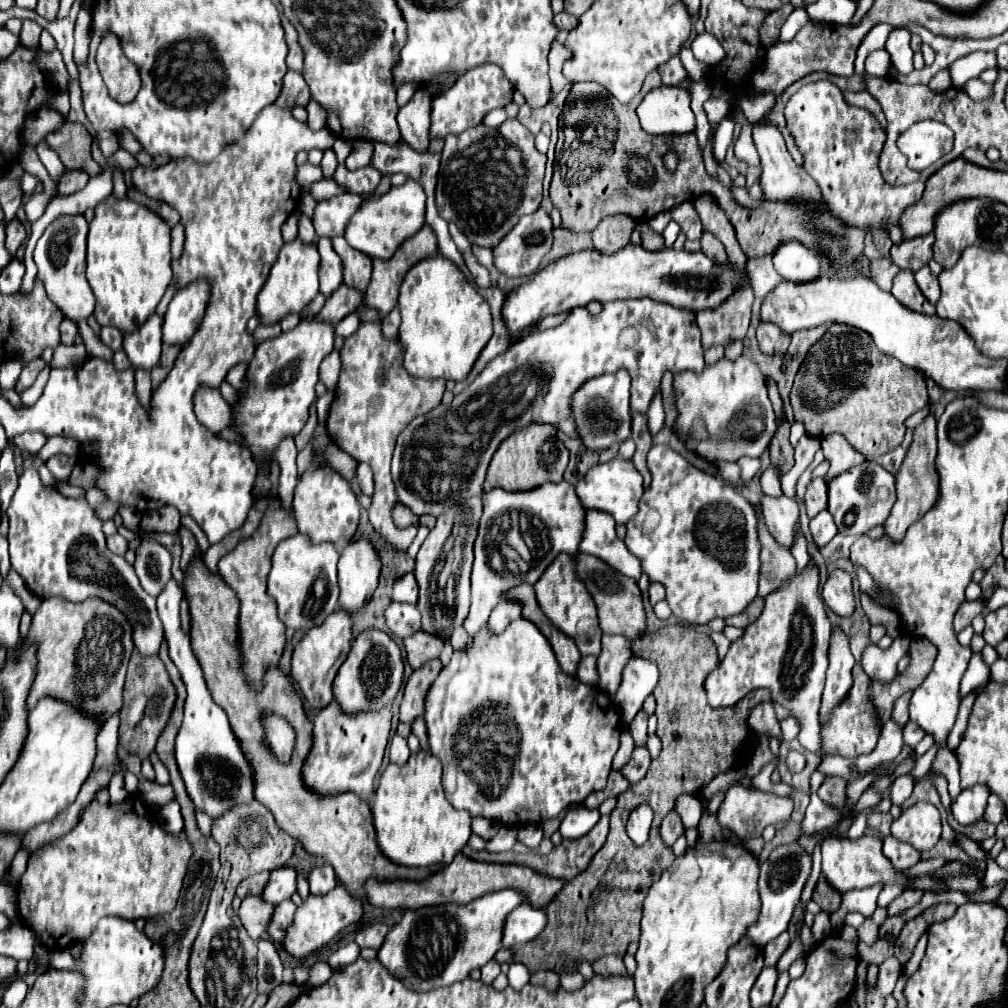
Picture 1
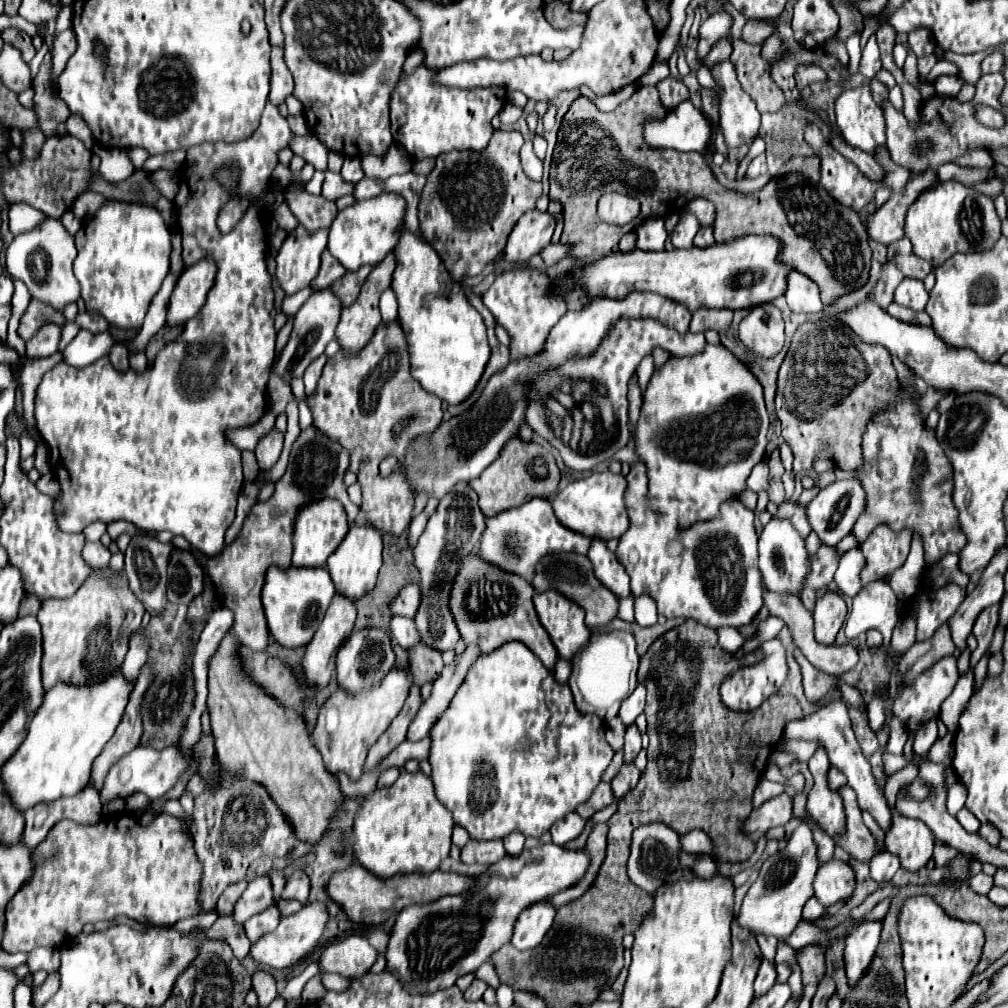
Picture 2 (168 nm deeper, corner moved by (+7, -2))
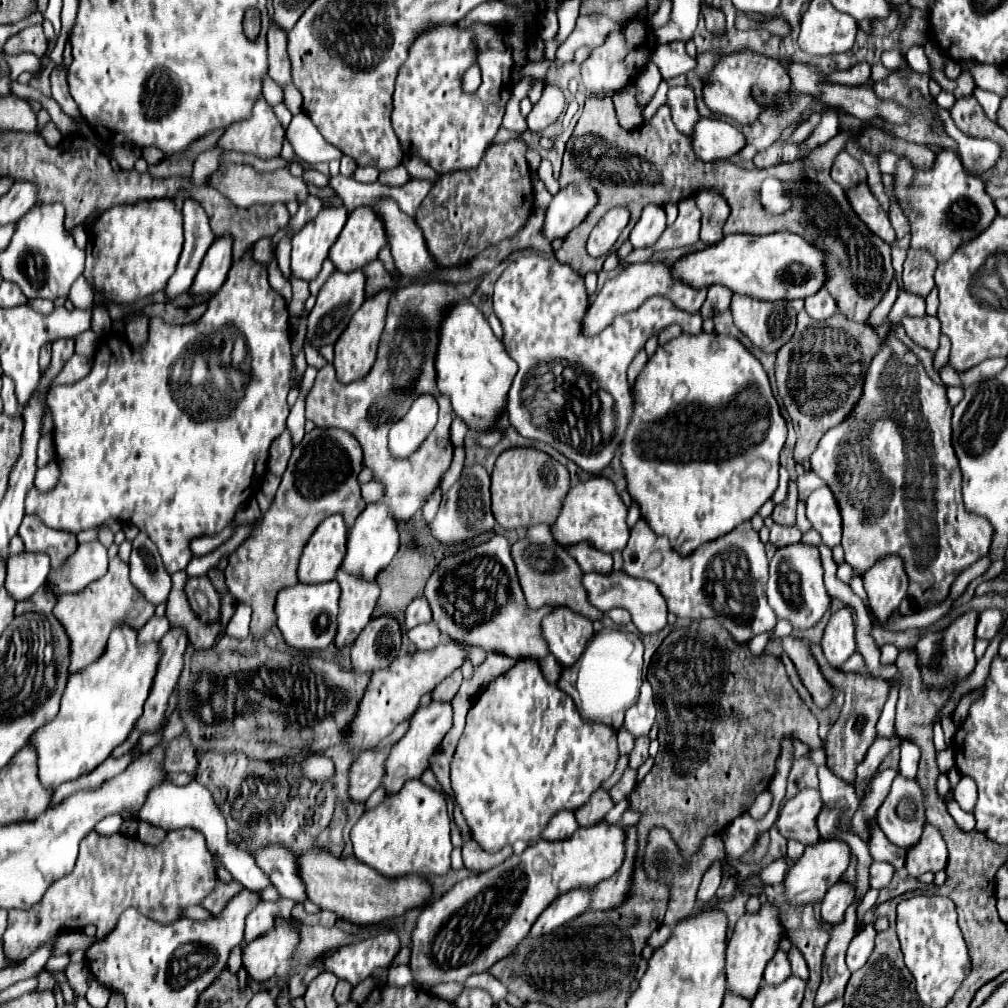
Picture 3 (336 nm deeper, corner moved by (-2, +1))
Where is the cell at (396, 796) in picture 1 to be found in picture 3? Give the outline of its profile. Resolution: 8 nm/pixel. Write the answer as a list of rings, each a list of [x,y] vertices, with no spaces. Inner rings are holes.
[[[409,779],[405,787],[397,793],[387,797],[383,803],[379,803],[373,809],[365,809],[361,819],[351,829],[351,841],[353,841],[353,853],[355,857],[379,871],[385,877],[403,877],[403,875],[443,875],[451,867],[451,819],[447,811],[447,803],[443,795],[439,795],[435,789],[421,783],[421,779]]]

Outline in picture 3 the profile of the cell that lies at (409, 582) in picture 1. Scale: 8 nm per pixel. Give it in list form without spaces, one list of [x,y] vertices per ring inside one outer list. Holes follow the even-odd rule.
[[[417,597],[405,611],[405,627],[407,629],[421,625],[421,623],[429,623],[431,619],[433,617],[429,611],[429,603],[425,603],[425,597]]]

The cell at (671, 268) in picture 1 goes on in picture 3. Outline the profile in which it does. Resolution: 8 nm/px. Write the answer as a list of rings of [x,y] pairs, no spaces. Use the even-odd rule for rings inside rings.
[[[779,231],[767,235],[729,235],[723,237],[721,243],[683,255],[671,267],[677,279],[689,283],[689,287],[707,289],[711,285],[721,285],[731,293],[749,295],[761,301],[791,301],[805,299],[823,287],[823,261],[823,251],[809,245],[803,237]]]

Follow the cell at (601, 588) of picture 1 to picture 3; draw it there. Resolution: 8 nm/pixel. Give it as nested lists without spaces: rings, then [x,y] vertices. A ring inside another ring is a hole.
[[[549,525],[529,527],[525,539],[521,537],[517,543],[513,543],[511,553],[517,563],[519,581],[521,581],[525,599],[531,609],[539,609],[543,605],[549,605],[549,607],[565,605],[565,607],[585,615],[591,621],[603,619],[603,611],[597,611],[597,607],[593,607],[589,603],[587,591],[585,591],[585,587],[581,587],[581,579],[583,579],[581,567],[577,567],[577,561],[553,539]]]

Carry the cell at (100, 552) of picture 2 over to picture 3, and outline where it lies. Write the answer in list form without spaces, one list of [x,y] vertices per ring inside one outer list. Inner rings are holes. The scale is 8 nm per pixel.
[[[99,541],[81,543],[69,557],[69,563],[63,567],[63,571],[53,571],[53,575],[49,575],[49,587],[55,595],[77,593],[85,585],[105,575],[107,563],[107,549]]]

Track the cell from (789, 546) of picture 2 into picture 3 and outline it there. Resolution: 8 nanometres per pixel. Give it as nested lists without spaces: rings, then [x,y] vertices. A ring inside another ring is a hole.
[[[797,541],[791,543],[789,547],[781,547],[781,551],[775,551],[769,563],[767,599],[775,615],[779,619],[789,619],[795,629],[815,625],[829,605],[829,595],[823,585],[823,567],[819,559],[819,549]]]

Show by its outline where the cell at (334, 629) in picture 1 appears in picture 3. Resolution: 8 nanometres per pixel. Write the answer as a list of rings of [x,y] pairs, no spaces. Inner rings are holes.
[[[337,571],[337,581],[341,585],[339,617],[337,617],[337,635],[333,645],[337,651],[351,645],[363,627],[369,623],[375,609],[379,587],[375,581],[365,581],[343,571]]]

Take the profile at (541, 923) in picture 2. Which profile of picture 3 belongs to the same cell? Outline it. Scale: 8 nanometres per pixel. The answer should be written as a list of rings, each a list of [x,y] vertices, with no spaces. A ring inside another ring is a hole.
[[[575,889],[569,893],[559,895],[533,923],[531,927],[531,937],[541,937],[557,927],[565,925],[573,917],[585,913],[589,909],[589,899],[591,899],[591,889]]]

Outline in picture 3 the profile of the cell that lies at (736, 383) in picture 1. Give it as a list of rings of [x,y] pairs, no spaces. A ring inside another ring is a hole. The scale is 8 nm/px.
[[[679,335],[675,339],[671,339],[667,345],[659,347],[657,353],[647,361],[645,369],[641,371],[641,375],[637,377],[635,383],[635,411],[633,411],[633,419],[625,431],[625,439],[621,445],[621,463],[623,463],[623,471],[627,477],[627,487],[629,487],[629,495],[633,499],[639,501],[641,505],[641,515],[649,521],[651,529],[657,535],[667,535],[671,545],[675,547],[675,551],[679,551],[681,555],[689,555],[693,553],[701,543],[709,541],[709,539],[717,539],[729,531],[733,531],[739,523],[751,519],[759,507],[771,499],[773,491],[777,489],[777,479],[779,479],[779,451],[785,445],[787,439],[787,425],[785,419],[779,413],[779,405],[771,393],[771,385],[769,385],[769,377],[763,371],[761,363],[733,337],[723,337],[723,335]]]

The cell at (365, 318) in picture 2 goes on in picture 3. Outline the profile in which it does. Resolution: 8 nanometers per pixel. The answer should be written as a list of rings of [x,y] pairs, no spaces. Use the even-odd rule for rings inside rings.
[[[381,291],[381,295],[365,299],[365,303],[357,309],[357,315],[353,315],[353,319],[349,321],[349,327],[337,339],[333,365],[337,369],[337,377],[343,383],[351,383],[351,381],[363,377],[373,367],[373,361],[375,361],[375,355],[377,355],[379,337],[381,337],[383,327],[385,327],[385,311],[389,307],[389,295],[391,295],[391,291]]]

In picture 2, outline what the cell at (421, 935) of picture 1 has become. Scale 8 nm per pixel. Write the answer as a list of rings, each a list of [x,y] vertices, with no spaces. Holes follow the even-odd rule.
[[[550,842],[498,860],[462,894],[404,908],[390,934],[386,970],[408,982],[412,994],[432,994],[454,986],[460,976],[476,972],[480,964],[510,942],[514,922],[524,908],[574,886],[584,878],[588,866],[590,854],[586,850],[566,850]]]

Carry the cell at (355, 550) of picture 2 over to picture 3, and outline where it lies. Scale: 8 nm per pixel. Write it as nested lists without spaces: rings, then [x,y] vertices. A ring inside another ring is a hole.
[[[383,503],[367,505],[365,511],[357,517],[357,523],[349,529],[347,535],[347,555],[343,559],[341,571],[349,571],[349,575],[375,579],[377,573],[387,567],[387,563],[393,559],[393,555],[399,549],[399,535],[397,535],[397,523],[389,509]]]

